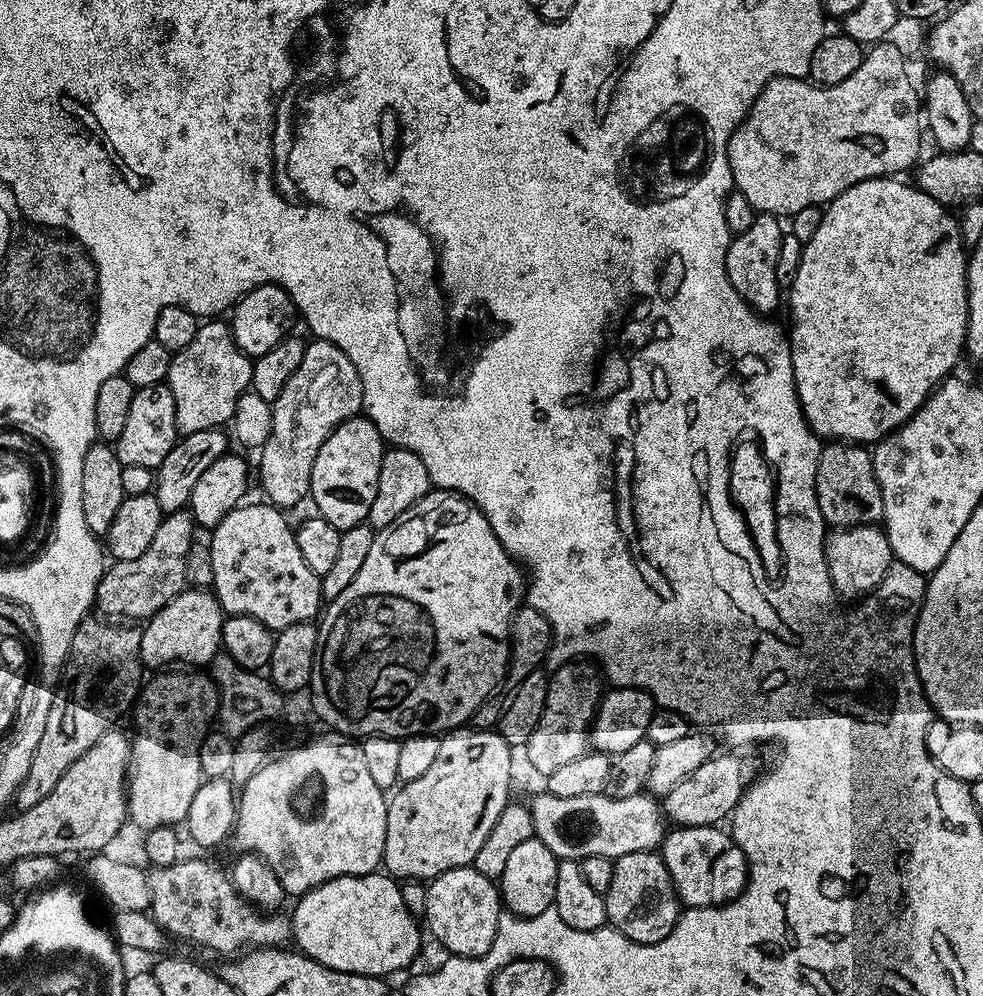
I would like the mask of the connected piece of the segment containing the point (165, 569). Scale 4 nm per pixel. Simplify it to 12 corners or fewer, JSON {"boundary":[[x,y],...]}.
{"boundary":[[169,512],[138,558],[96,584],[95,607],[147,622],[186,588],[198,525]]}

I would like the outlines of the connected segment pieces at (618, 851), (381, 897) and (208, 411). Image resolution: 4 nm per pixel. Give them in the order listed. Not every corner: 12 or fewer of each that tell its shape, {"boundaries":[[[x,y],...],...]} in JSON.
{"boundaries":[[[657,797],[530,800],[557,861],[659,849]],[[387,874],[340,876],[290,912],[304,955],[388,978],[420,952]],[[223,319],[175,353],[176,430],[227,425],[252,386],[253,357]]]}

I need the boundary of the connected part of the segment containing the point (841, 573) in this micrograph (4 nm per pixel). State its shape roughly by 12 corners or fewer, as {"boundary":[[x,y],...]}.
{"boundary":[[883,527],[832,528],[823,537],[837,597],[873,592],[894,562]]}

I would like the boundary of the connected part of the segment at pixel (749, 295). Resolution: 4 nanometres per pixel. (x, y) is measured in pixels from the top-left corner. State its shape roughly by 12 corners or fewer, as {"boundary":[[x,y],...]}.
{"boundary":[[758,214],[727,241],[730,286],[752,311],[772,314],[782,289],[778,250],[786,232]]}

